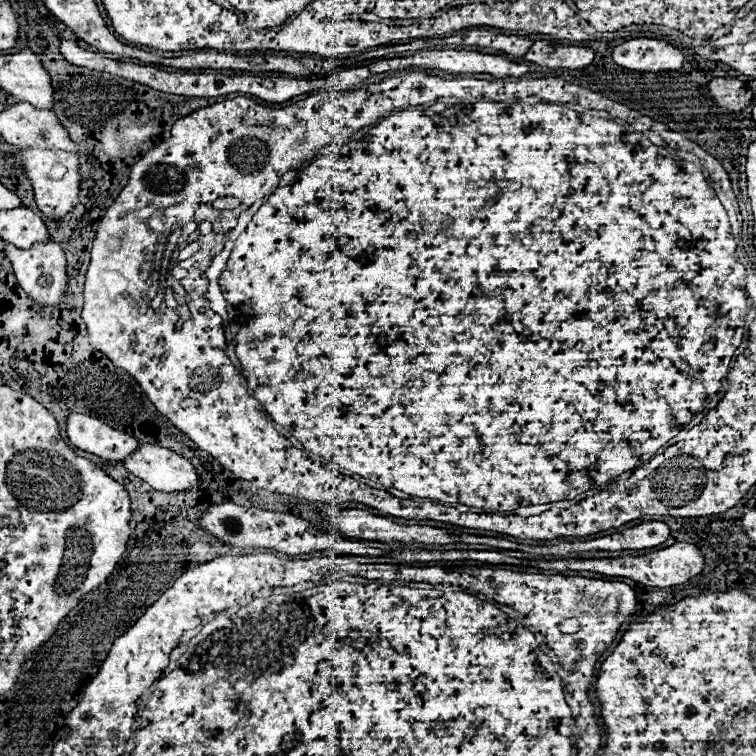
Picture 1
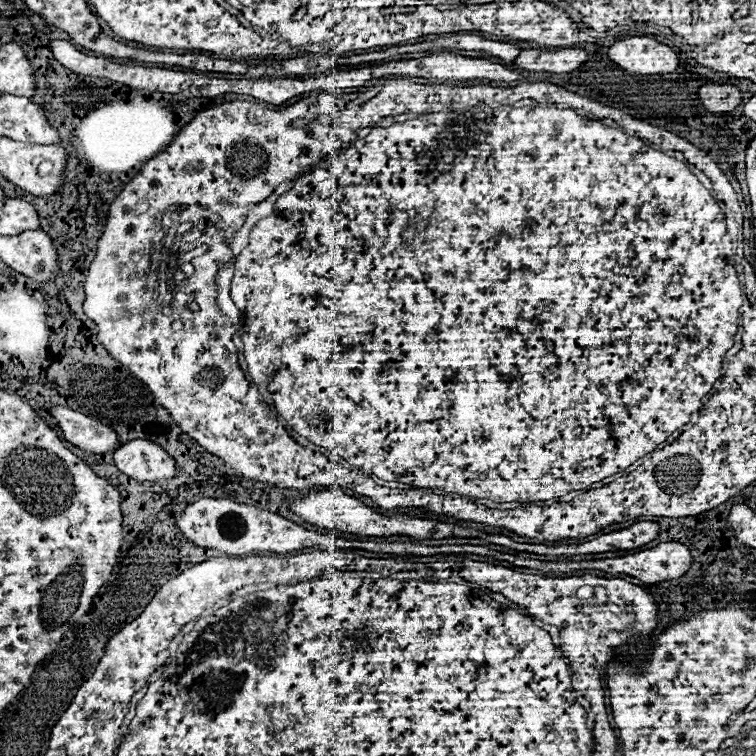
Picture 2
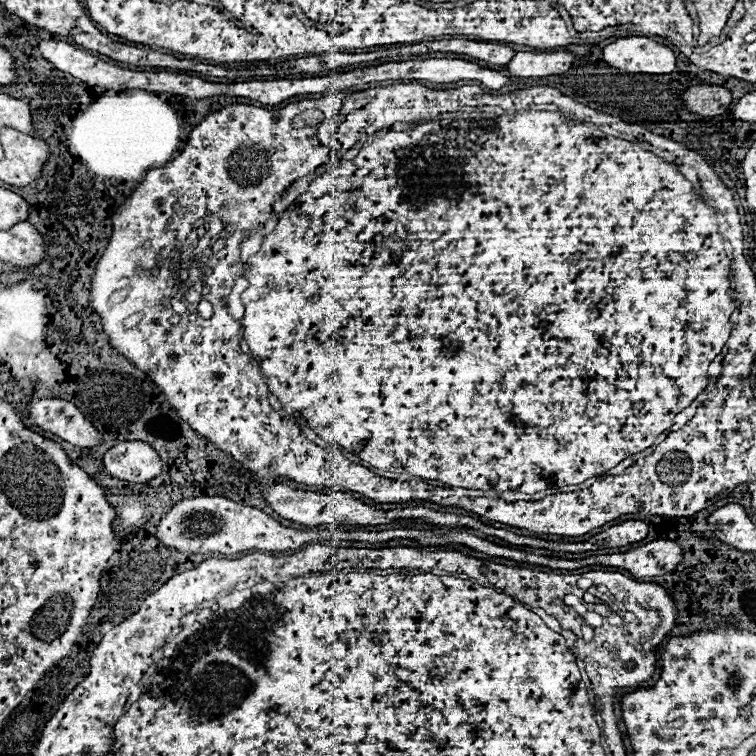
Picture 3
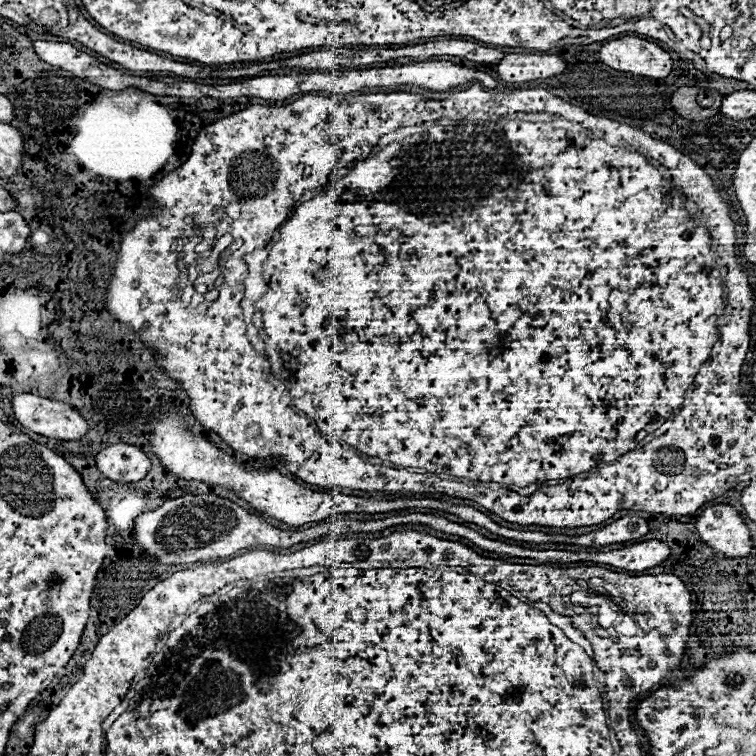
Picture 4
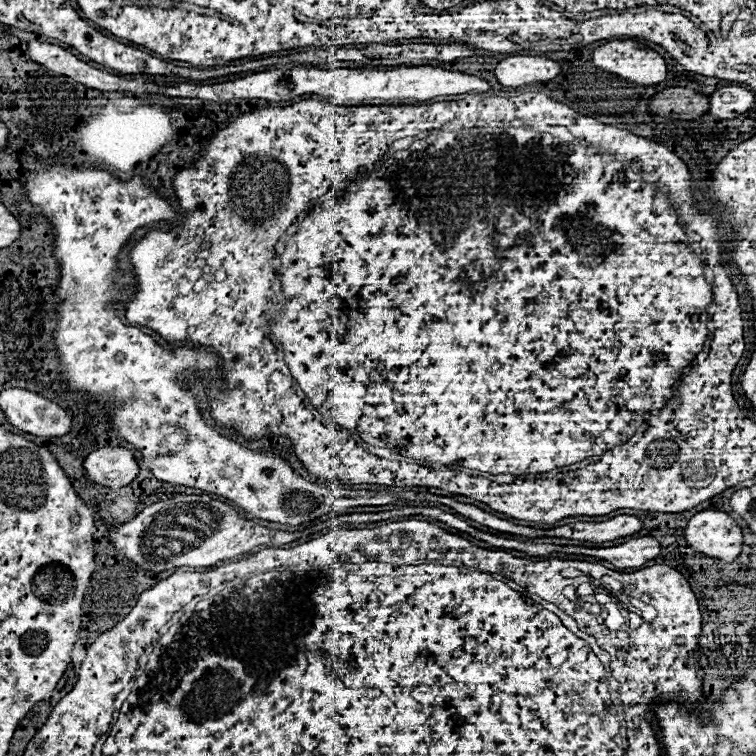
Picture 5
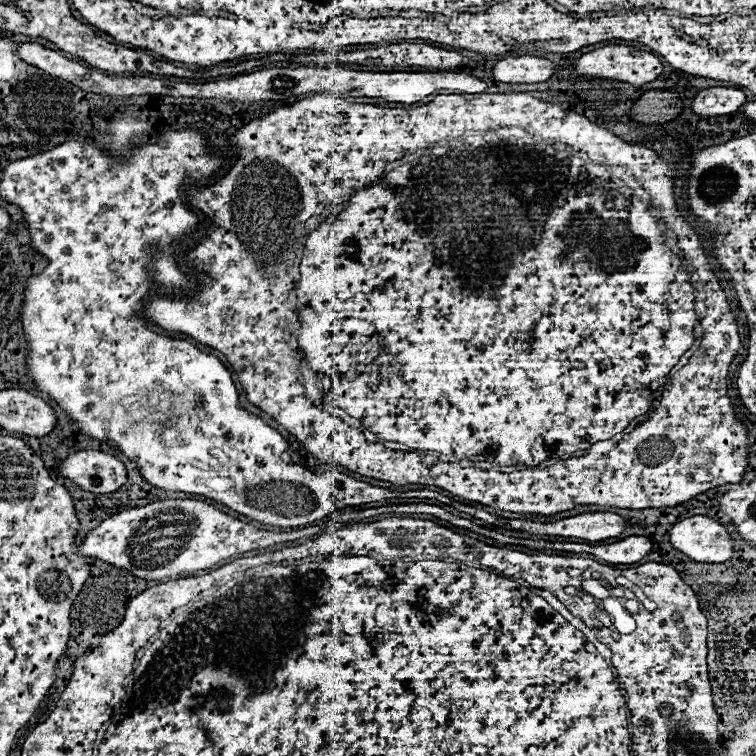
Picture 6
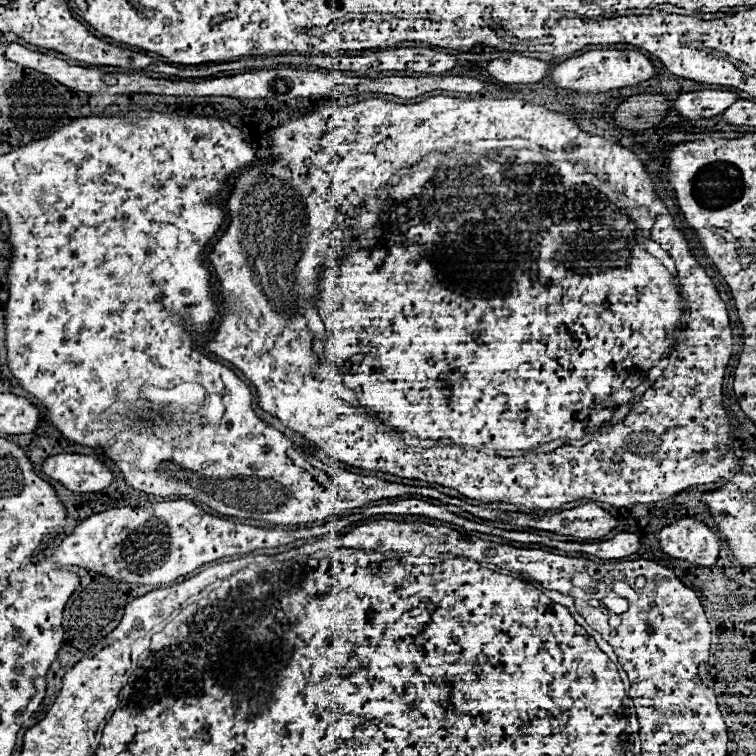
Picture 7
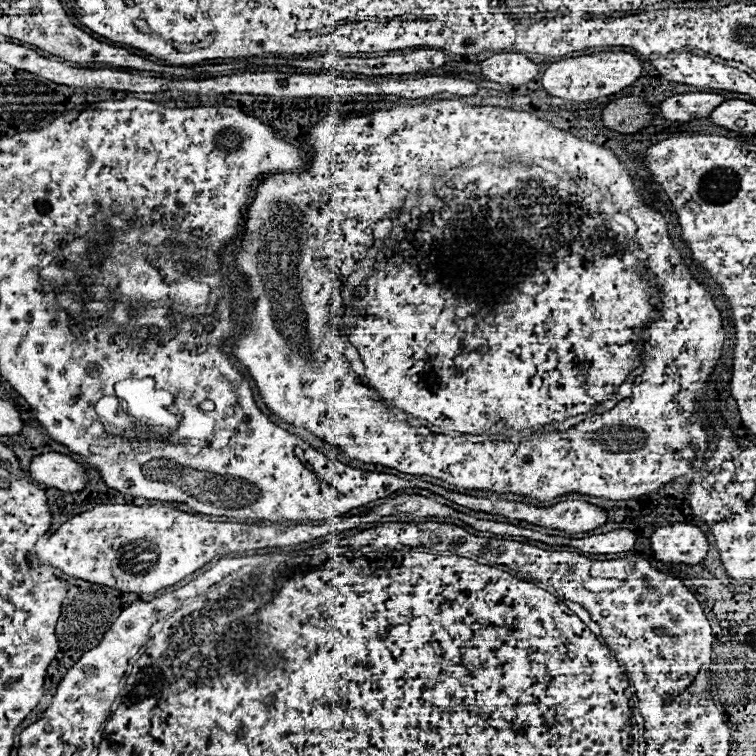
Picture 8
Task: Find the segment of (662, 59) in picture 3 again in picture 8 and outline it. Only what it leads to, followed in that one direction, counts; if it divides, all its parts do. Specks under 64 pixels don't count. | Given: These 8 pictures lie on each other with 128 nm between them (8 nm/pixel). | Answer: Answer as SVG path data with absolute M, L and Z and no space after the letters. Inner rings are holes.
M596 52L596 54L566 58L550 64L542 76L542 84L546 92L552 96L586 102L586 100L596 100L616 94L622 88L634 84L640 76L642 76L642 64L638 56L628 52Z

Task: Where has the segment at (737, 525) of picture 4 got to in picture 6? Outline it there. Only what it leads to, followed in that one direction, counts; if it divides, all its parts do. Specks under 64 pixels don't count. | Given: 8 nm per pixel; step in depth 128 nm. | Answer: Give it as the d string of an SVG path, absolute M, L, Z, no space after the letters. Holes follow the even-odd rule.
M692 516L676 522L670 530L670 542L696 562L720 564L728 562L734 554L732 534L710 516Z

